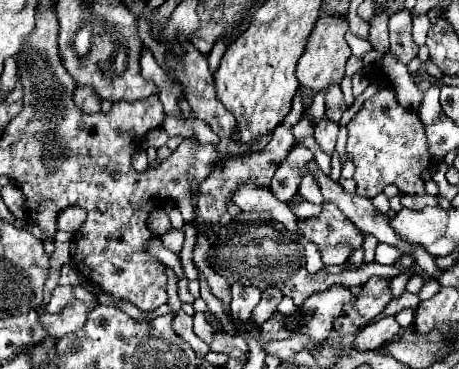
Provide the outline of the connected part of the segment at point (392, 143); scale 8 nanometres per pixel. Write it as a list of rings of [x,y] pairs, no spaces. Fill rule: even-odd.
[[[380,88],[370,100],[362,104],[364,108],[348,122],[348,144],[346,150],[356,164],[354,180],[356,194],[368,199],[378,196],[388,184],[396,184],[402,194],[426,194],[422,180],[422,170],[430,162],[424,124],[414,110],[406,110],[396,102],[392,88]]]

